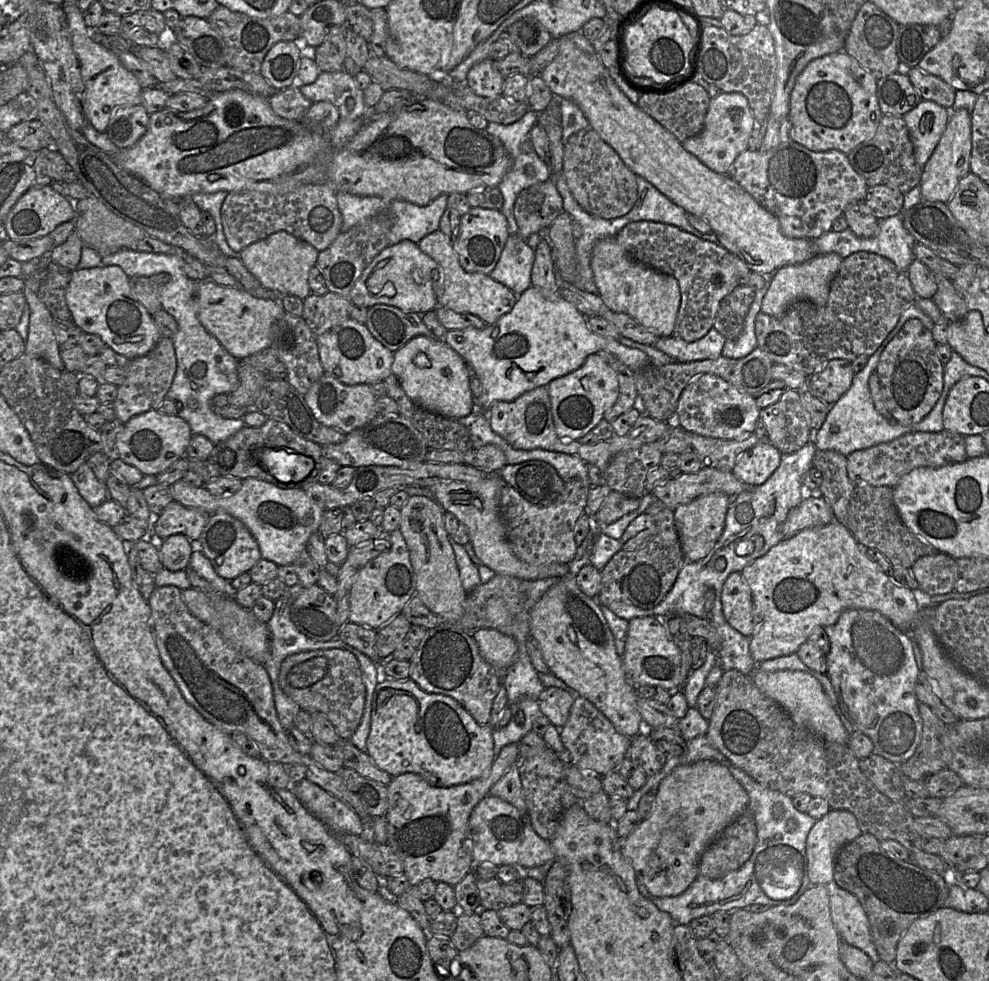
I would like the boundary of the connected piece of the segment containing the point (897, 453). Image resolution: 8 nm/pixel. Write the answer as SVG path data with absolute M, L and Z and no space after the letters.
M948 431L905 434L890 442L857 450L847 456L847 474L855 486L888 486L894 488L900 479L915 468L940 468L968 459L965 436Z

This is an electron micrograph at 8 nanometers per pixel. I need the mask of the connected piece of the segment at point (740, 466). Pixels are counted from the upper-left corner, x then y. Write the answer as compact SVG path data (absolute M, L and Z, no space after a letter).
M760 441L739 456L731 472L747 486L762 485L779 467L781 455L768 441Z

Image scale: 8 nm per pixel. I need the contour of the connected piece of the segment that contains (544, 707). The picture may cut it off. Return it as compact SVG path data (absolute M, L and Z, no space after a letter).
M545 687L539 698L540 710L551 724L563 727L570 715L575 699L565 690L557 687Z

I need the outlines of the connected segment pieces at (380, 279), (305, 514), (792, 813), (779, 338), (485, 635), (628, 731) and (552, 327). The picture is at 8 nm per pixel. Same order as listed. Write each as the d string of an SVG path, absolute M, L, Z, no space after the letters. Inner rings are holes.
M402 240L397 244L389 245L384 248L364 269L362 275L357 280L351 290L348 299L357 306L370 308L377 304L394 306L403 312L415 312L424 314L428 311L435 310L438 307L437 297L435 294L435 282L440 278L440 266L430 256L420 250L417 243L411 240ZM415 271L421 271L423 281L418 284L414 281Z
M255 478L243 480L240 490L226 498L214 496L205 487L193 487L182 480L170 488L174 501L186 507L211 514L225 512L239 519L258 542L261 557L278 566L292 565L307 549L309 537L319 531L325 511L301 488L283 489Z
M730 765L728 769L746 790L750 799L747 813L753 816L757 828L757 842L751 857L738 870L720 879L708 879L698 875L690 886L677 896L655 897L647 890L642 879L636 879L640 894L659 910L667 912L675 924L689 925L692 920L701 916L711 916L717 911L743 909L751 904L791 905L814 885L808 877L806 840L817 820L806 812L798 811L791 797L761 785L734 765ZM789 819L796 821L793 832L787 831L786 828Z
M858 251L843 259L838 273L830 284L830 291L826 305L818 306L808 300L797 300L788 307L786 312L781 317L769 316L760 311L755 321L757 344L758 347L760 347L768 355L773 363L786 365L792 369L805 373L809 377L830 360L846 359L852 362L858 356L871 356L874 354L882 342L886 339L888 334L895 328L903 311L914 302L916 302L916 294L909 280L907 271L900 271L891 260L883 256L871 252Z
M480 628L473 632L482 657L497 670L507 670L515 661L518 651L516 640L493 628Z
M568 573L561 577L531 608L529 615L530 635L537 640L550 672L593 703L611 721L618 733L629 738L640 734L644 730L644 722L637 706L637 686L626 678L622 657L617 653L613 633L599 603L581 591L576 576Z
M533 285L518 296L513 309L495 324L486 325L482 329L448 330L444 340L461 355L468 367L473 369L480 379L482 393L476 400L476 406L480 406L482 409L489 409L496 401L514 401L530 390L547 386L552 380L580 368L589 355L600 350L612 353L633 372L651 364L650 358L645 352L624 346L619 340L605 338L592 332L587 325L586 316L581 314L572 303L563 299L560 294L557 300L551 301L544 297L541 288Z

